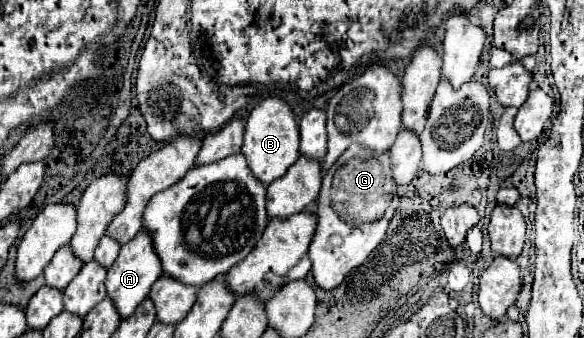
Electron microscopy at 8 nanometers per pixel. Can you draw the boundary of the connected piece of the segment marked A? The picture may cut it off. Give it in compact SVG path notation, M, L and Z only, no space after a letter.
M141 230L131 242L123 244L121 246L121 252L115 260L115 264L109 268L107 272L107 280L105 280L105 286L107 286L107 294L109 298L115 302L119 314L123 318L131 316L135 312L135 308L149 296L149 290L151 286L155 284L155 280L161 276L161 260L153 248L153 238L147 230Z

